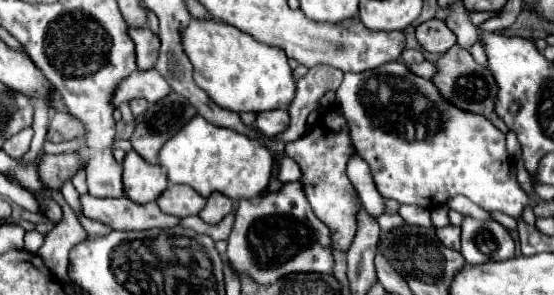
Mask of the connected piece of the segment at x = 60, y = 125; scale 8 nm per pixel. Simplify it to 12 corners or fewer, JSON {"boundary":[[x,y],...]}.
{"boundary":[[72,114],[50,116],[48,142],[66,142],[84,134]]}

